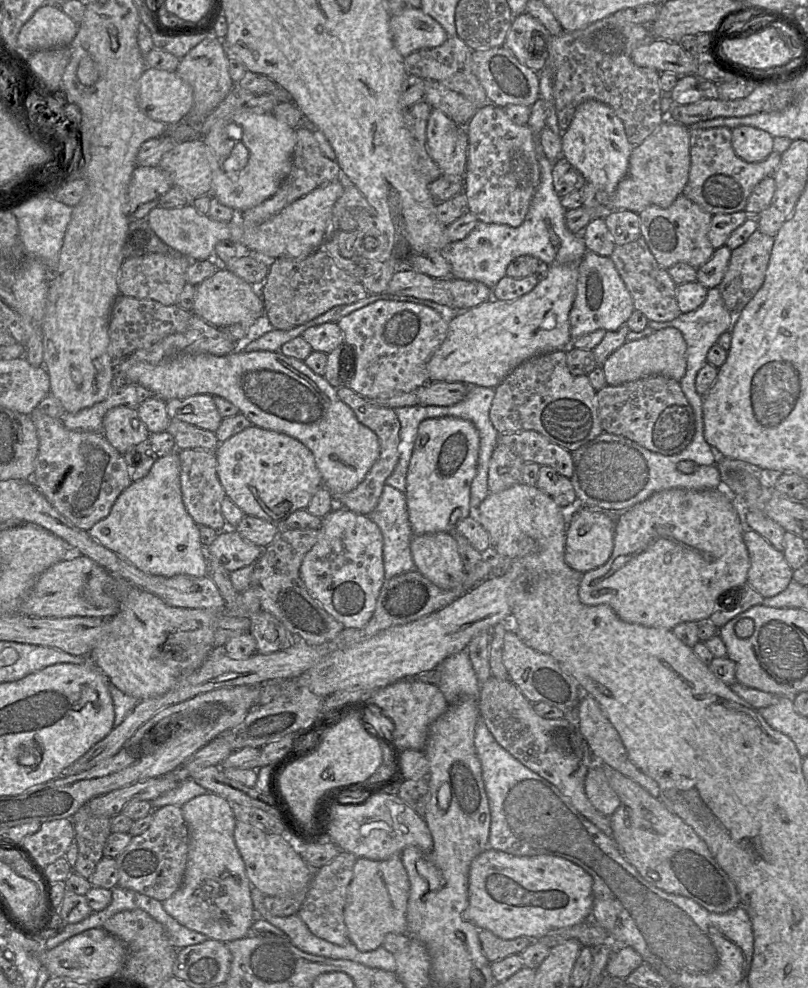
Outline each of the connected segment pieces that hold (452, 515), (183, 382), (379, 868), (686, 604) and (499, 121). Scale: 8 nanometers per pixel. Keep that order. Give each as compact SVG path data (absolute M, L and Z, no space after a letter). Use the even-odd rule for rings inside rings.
M431 418L418 426L406 476L406 505L414 535L454 533L463 519L472 515L470 486L477 471L479 434L468 420Z
M238 349L226 355L181 354L158 364L125 357L116 362L116 384L139 384L164 401L184 399L197 394L220 396L234 404L250 422L259 428L286 434L306 446L313 454L324 487L332 494L335 506L340 496L356 488L379 457L376 434L361 424L353 410L337 396L323 376L315 374L304 361L288 357L278 351L245 352Z
M400 855L386 860L357 858L347 889L344 921L350 941L362 952L380 947L388 933L407 934L410 883Z
M675 488L657 492L619 513L611 557L603 566L581 575L580 602L587 606L607 605L621 620L651 628L672 630L683 622L708 620L717 609L734 608L738 601L733 598L733 591L747 583L750 558L743 541L745 529L738 502L723 488L704 491Z
M489 104L477 110L466 124L468 136L467 160L463 193L467 198L467 211L484 223L519 227L528 212L530 202L540 182L540 167L536 155L536 138L526 125L517 125L507 116L505 109Z

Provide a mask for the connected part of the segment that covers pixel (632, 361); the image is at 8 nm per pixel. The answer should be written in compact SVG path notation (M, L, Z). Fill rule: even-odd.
M673 327L657 330L639 340L625 342L602 365L606 383L608 386L618 386L654 375L663 375L680 382L686 372L686 349L682 333Z

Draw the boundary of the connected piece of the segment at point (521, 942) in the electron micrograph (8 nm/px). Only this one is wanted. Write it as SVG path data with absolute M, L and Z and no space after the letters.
M479 929L478 937L482 950L490 963L509 955L520 954L533 941L539 939L527 936L519 936L514 939L502 939L486 929Z

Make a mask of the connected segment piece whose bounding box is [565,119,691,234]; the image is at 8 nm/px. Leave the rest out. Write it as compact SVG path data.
M666 119L641 144L634 146L626 175L619 182L615 192L604 205L567 210L565 223L572 233L583 233L584 228L594 219L605 218L609 213L629 210L640 213L651 205L667 208L683 194L690 173L690 128Z

